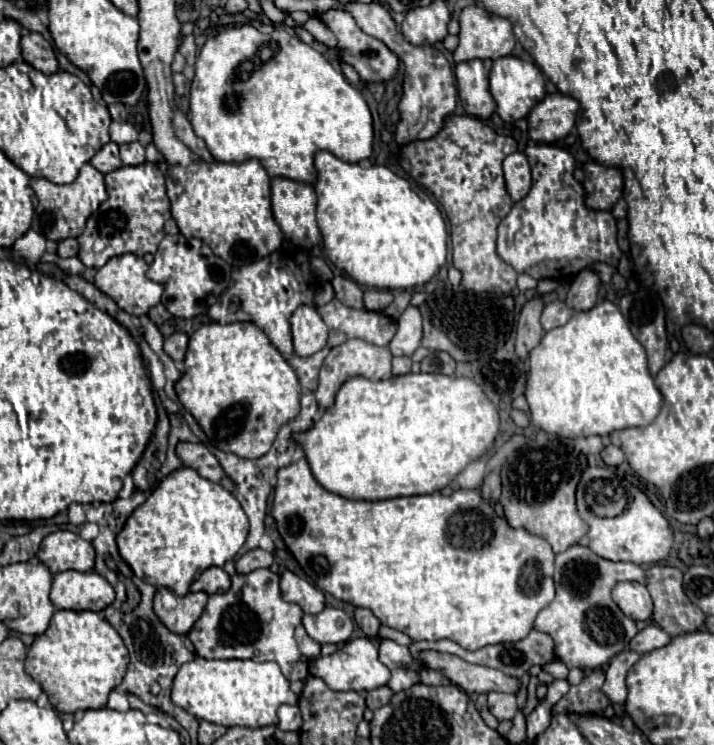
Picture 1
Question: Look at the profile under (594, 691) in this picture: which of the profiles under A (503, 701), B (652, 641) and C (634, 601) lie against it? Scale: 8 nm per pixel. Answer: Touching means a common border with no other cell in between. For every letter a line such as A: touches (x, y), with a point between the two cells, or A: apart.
A: apart
B: apart
C: apart

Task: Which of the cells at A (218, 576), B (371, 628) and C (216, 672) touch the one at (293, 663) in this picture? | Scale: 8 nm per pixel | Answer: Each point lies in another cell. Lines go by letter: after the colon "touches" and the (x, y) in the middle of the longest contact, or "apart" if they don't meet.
A: touches (223, 591)
B: apart
C: touches (247, 659)

